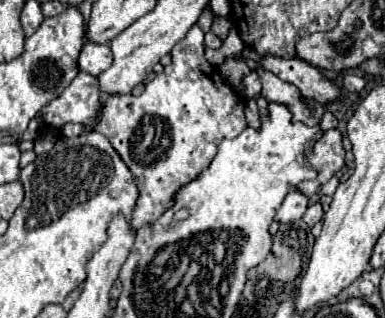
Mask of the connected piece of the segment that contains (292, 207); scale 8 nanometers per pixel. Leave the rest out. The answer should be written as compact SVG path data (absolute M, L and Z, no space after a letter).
M297 189L289 191L287 197L285 197L285 201L283 201L283 205L281 205L281 209L275 215L275 221L289 223L289 221L301 219L303 213L305 213L305 209L307 209L307 201L309 199L305 195L301 195Z

